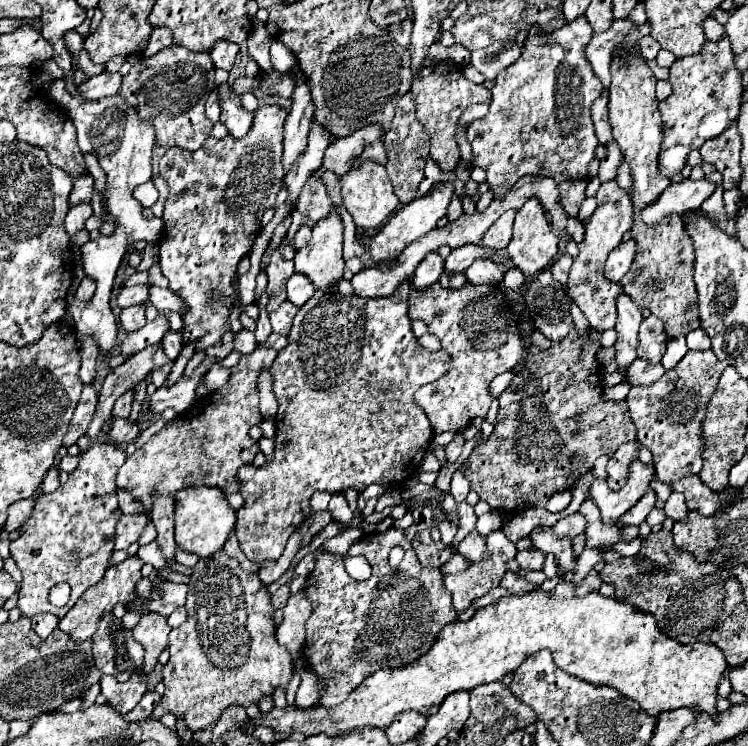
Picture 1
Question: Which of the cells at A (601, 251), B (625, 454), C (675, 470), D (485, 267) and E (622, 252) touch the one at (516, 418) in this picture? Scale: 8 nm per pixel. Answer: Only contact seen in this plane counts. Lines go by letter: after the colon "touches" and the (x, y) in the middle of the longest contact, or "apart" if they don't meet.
A: touches (595, 328)
B: touches (620, 445)
C: touches (631, 419)
D: apart
E: apart

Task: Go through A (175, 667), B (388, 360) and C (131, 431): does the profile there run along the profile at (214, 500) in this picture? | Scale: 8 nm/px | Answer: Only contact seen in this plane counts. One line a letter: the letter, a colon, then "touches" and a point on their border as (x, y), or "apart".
A: touches (211, 554)
B: touches (235, 522)
C: apart

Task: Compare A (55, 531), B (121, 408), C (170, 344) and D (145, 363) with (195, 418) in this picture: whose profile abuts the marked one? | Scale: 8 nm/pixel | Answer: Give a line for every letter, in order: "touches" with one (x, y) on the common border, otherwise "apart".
A: touches (117, 473)
B: apart
C: apart
D: apart

